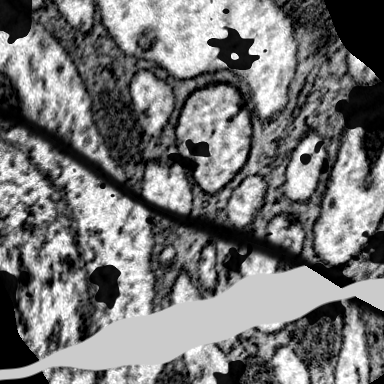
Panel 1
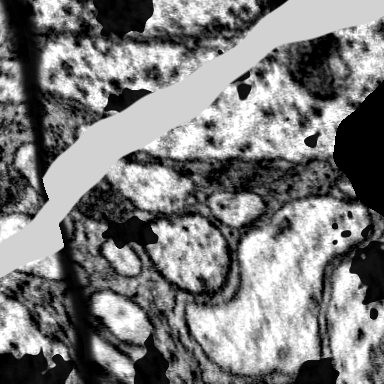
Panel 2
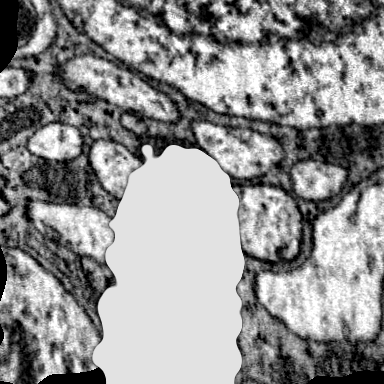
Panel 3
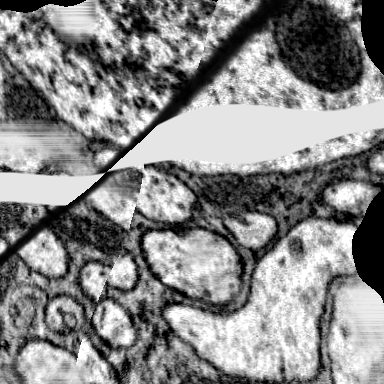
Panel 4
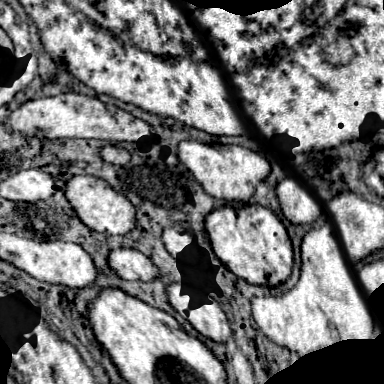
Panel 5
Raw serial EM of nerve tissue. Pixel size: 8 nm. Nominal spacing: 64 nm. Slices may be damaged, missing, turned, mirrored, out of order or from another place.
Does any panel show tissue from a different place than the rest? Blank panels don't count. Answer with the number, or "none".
none

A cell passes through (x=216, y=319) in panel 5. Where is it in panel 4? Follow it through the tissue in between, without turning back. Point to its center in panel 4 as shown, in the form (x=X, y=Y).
(x=111, y=322)

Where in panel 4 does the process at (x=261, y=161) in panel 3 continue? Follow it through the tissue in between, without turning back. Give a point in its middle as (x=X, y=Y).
(x=161, y=197)

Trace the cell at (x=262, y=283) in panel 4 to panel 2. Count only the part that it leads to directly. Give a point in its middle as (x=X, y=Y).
(x=275, y=325)

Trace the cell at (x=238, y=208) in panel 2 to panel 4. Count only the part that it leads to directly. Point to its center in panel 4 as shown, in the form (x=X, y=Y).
(x=252, y=230)

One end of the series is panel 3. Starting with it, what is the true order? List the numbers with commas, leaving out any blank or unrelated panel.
3, 5, 2, 1, 4

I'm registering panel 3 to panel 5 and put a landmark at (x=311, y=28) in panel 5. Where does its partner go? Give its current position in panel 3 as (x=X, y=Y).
(x=362, y=6)

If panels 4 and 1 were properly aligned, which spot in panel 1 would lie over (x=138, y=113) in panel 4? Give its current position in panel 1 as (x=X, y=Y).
(x=108, y=251)

